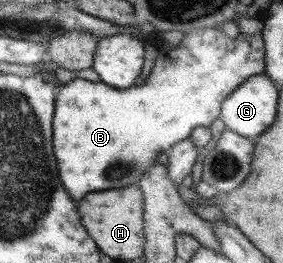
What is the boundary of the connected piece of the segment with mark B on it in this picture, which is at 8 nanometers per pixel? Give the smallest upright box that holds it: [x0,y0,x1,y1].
[52,26,265,200]

